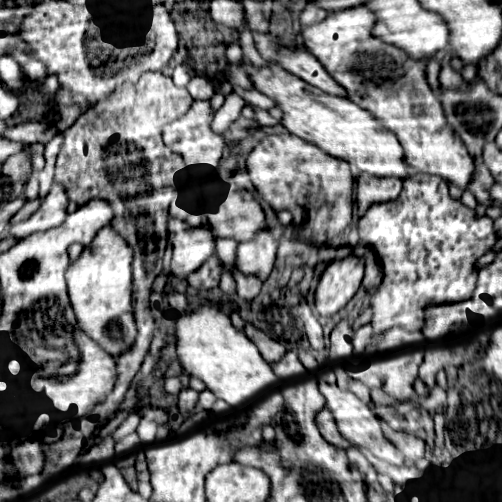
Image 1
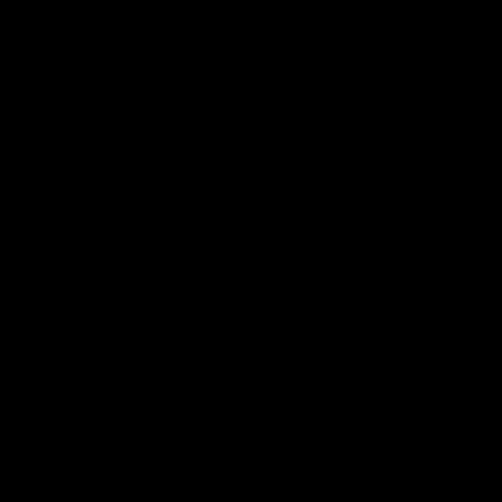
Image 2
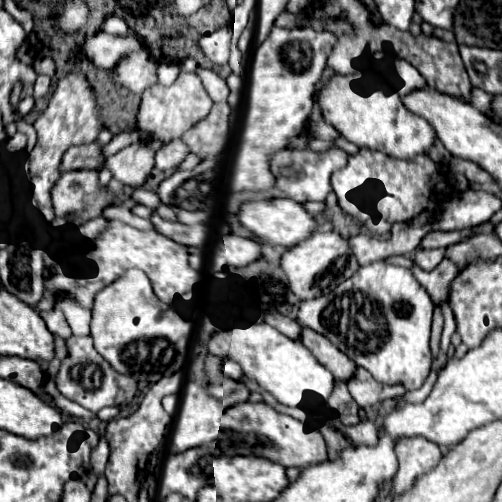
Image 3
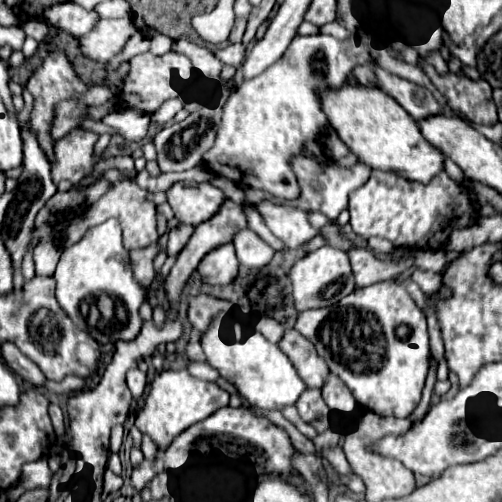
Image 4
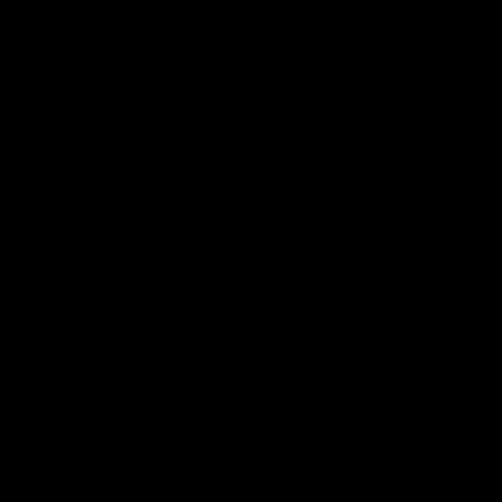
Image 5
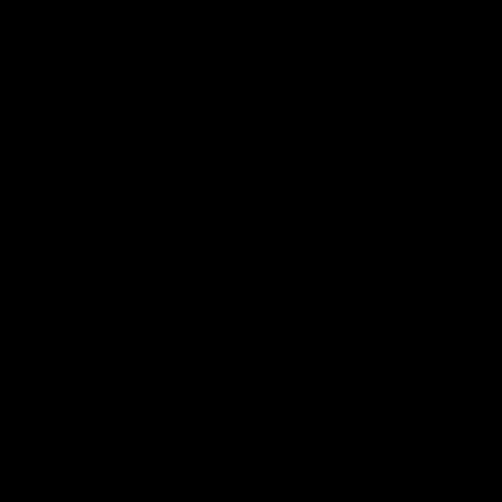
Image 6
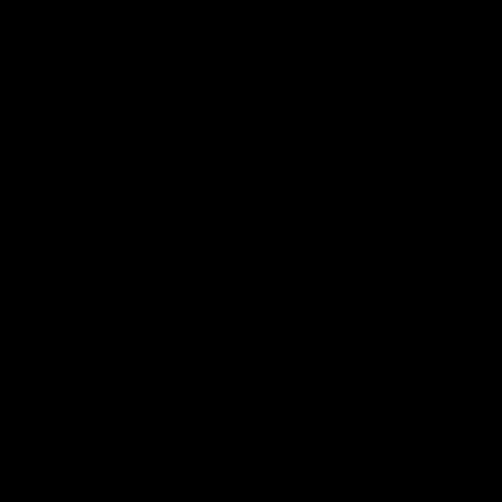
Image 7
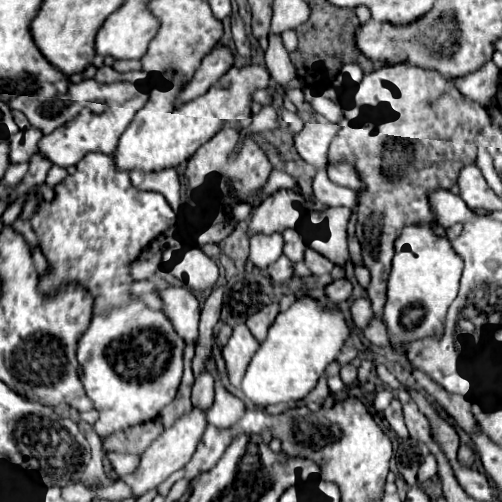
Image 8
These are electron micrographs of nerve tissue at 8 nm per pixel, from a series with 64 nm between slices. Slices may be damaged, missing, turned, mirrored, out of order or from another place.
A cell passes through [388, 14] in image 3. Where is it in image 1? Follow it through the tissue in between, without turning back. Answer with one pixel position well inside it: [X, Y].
[401, 21]

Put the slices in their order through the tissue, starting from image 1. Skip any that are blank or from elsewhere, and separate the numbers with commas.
1, 8, 4, 3

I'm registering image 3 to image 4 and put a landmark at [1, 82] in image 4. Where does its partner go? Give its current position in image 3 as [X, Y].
[3, 130]

